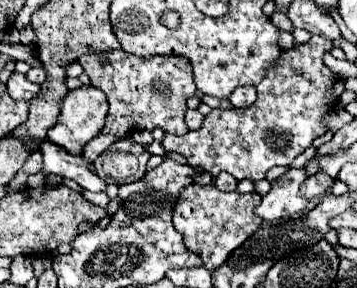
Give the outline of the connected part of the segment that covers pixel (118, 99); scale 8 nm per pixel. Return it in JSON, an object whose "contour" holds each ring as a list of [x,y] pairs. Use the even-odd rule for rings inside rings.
{"contour":[[[121,49],[105,53],[89,53],[77,59],[83,71],[89,75],[91,85],[101,87],[109,101],[107,123],[101,133],[127,137],[139,129],[161,127],[173,135],[185,135],[189,129],[183,121],[187,105],[185,101],[195,95],[195,83],[191,65],[185,57],[135,57]]]}

